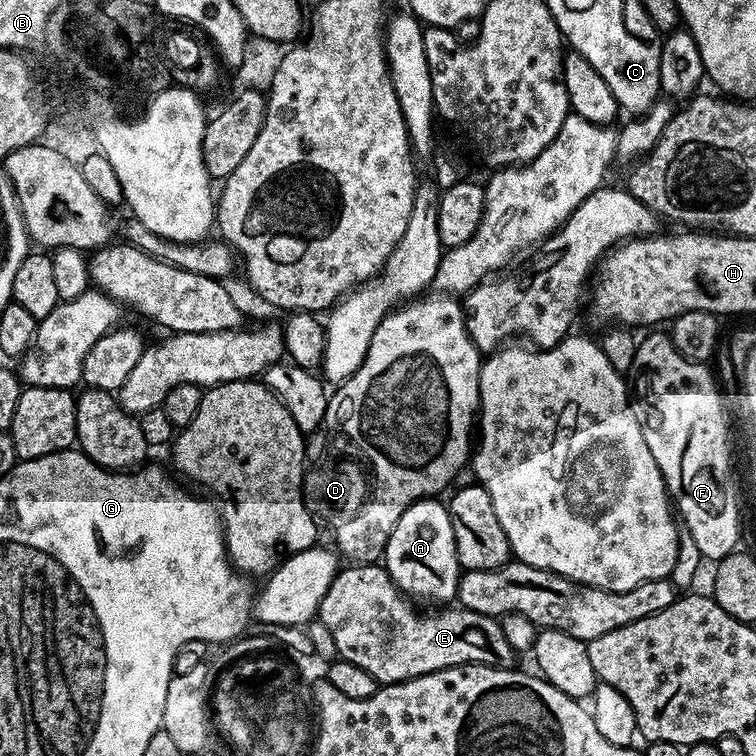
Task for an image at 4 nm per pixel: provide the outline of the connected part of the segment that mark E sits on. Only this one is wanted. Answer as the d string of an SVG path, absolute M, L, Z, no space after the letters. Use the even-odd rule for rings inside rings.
M373 562L339 569L322 598L318 618L333 634L339 659L354 662L354 666L362 666L362 670L373 676L380 686L401 684L403 680L413 680L415 676L425 676L443 668L452 668L456 664L489 664L491 668L511 669L517 667L518 654L510 642L506 642L506 634L502 634L497 617L478 614L459 606L444 606L436 610L440 612L419 612L412 607L416 606L393 582L387 568Z

